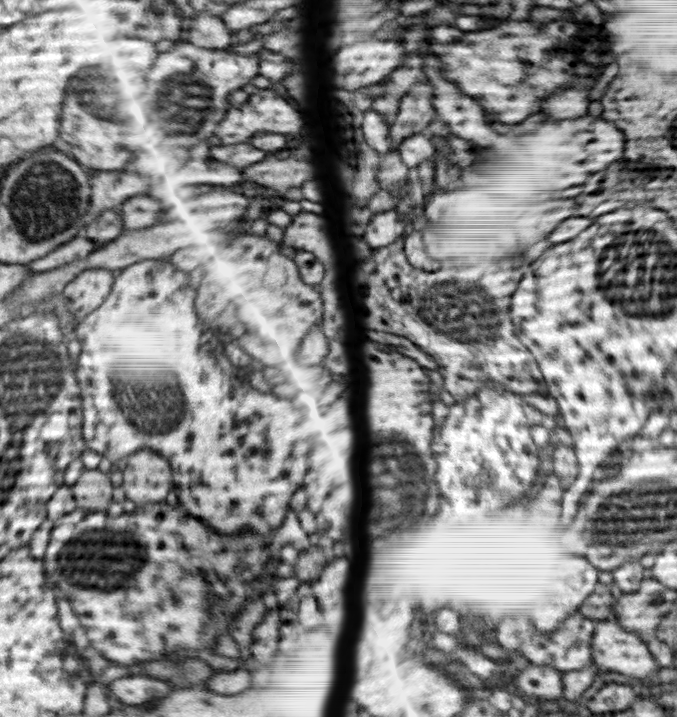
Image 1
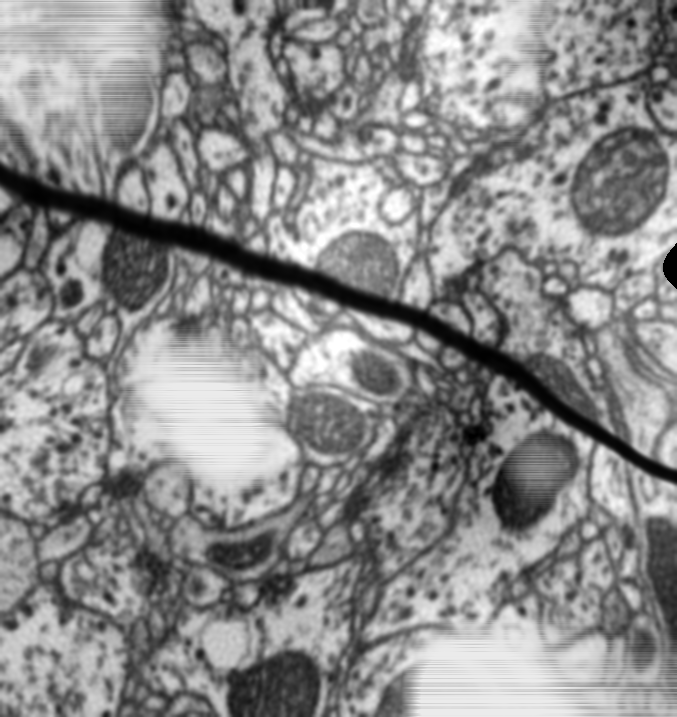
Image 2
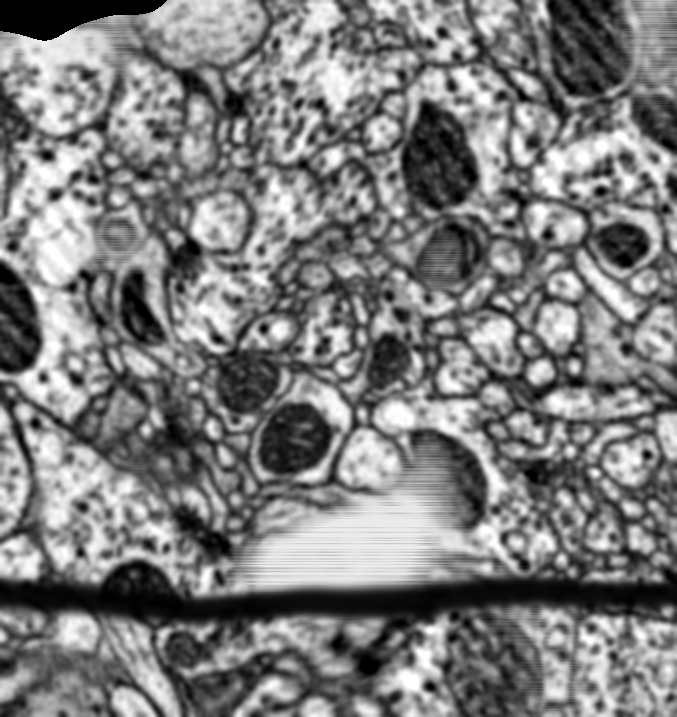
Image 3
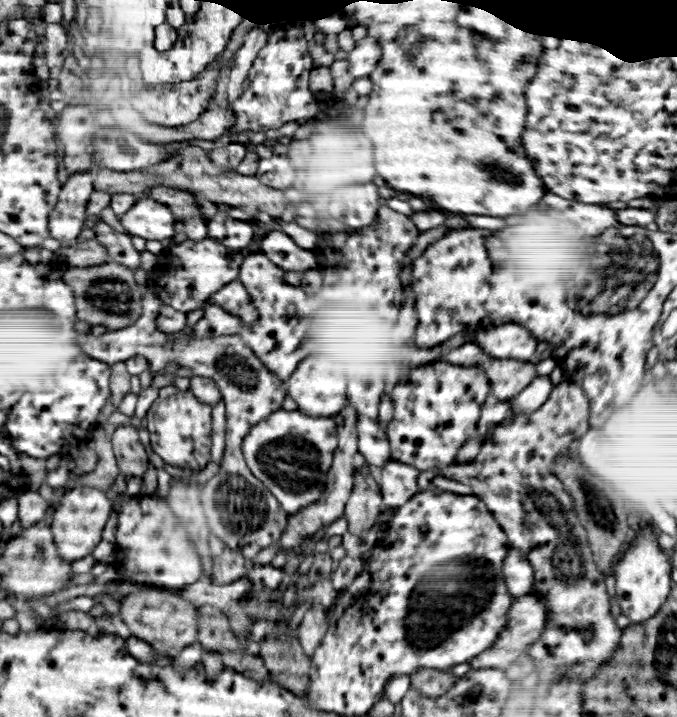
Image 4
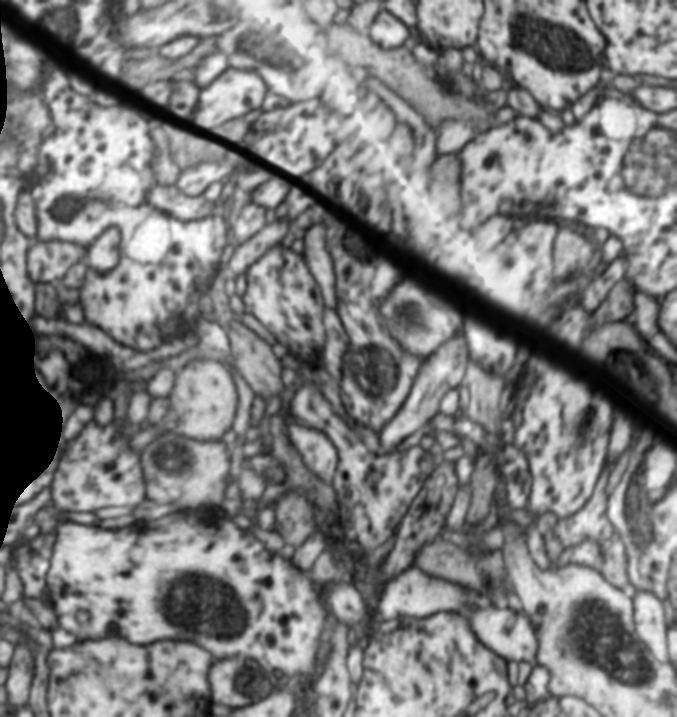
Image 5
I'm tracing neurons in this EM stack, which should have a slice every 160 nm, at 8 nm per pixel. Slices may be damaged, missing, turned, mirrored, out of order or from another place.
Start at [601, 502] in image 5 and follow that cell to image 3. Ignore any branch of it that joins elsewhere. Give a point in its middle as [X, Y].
[133, 643]

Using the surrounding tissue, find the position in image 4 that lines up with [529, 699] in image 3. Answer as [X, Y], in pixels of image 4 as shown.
[632, 238]

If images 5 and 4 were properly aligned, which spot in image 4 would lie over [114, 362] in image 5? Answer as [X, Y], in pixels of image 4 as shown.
[6, 466]

